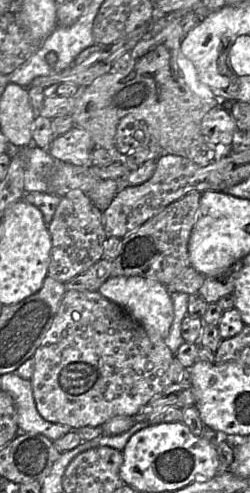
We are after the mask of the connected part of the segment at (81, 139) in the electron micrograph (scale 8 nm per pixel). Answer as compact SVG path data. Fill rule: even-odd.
M74 126L65 134L53 139L49 153L57 161L89 166L95 148L91 135L85 129Z

